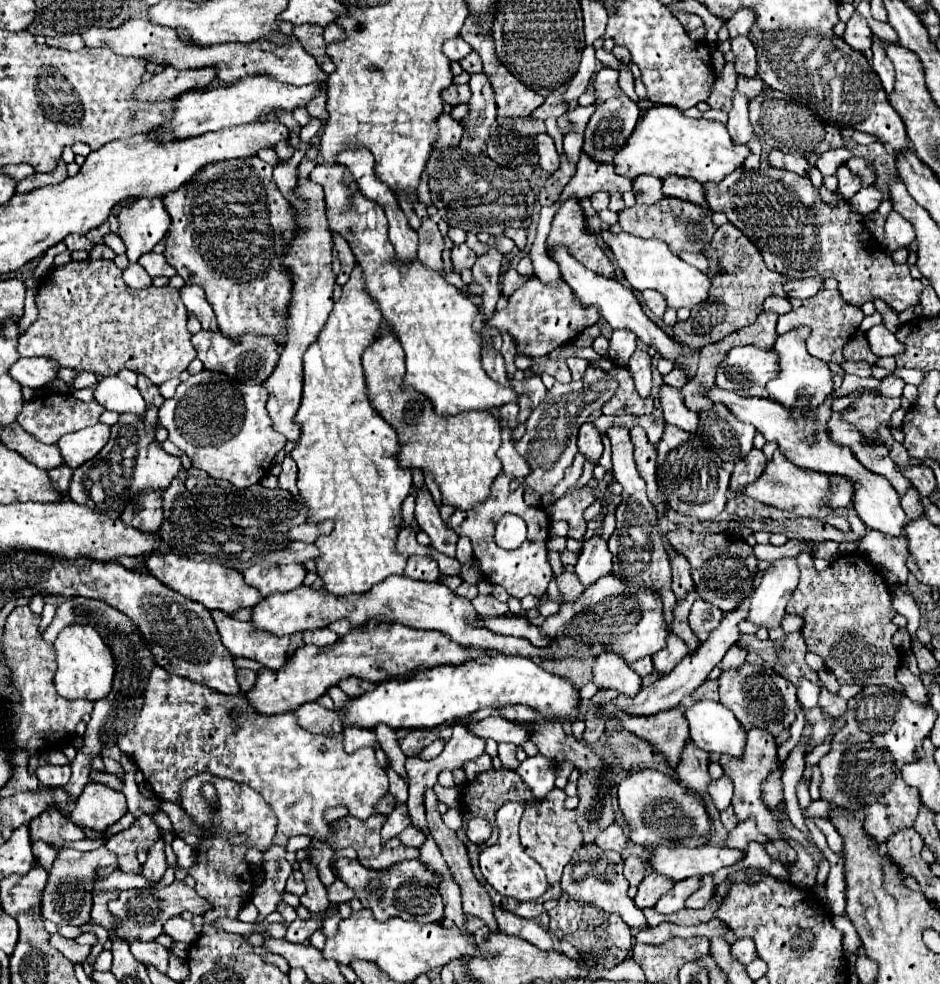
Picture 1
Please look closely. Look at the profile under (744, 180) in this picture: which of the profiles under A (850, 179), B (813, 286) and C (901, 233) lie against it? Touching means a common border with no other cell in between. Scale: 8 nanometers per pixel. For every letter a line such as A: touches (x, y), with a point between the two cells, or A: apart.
A: touches (842, 196)
B: touches (807, 277)
C: touches (885, 250)

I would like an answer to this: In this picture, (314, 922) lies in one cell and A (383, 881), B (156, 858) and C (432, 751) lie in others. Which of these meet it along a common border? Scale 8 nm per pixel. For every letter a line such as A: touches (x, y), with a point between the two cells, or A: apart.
A: apart
B: apart
C: apart

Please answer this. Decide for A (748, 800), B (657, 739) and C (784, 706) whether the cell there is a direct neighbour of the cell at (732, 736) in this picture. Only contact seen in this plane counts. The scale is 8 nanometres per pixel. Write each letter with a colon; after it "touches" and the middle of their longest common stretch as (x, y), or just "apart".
A: touches (743, 752)
B: touches (686, 723)
C: touches (733, 715)

